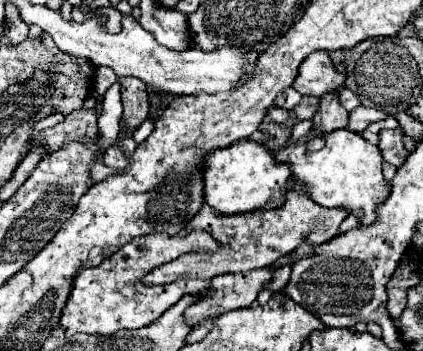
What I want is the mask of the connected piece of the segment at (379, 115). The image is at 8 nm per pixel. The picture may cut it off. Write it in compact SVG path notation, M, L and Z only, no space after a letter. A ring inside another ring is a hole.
M356 107L356 109L350 113L348 129L356 131L356 133L362 133L370 123L376 123L376 121L382 121L382 119L386 119L386 113L382 113L382 111L378 111L378 109Z

